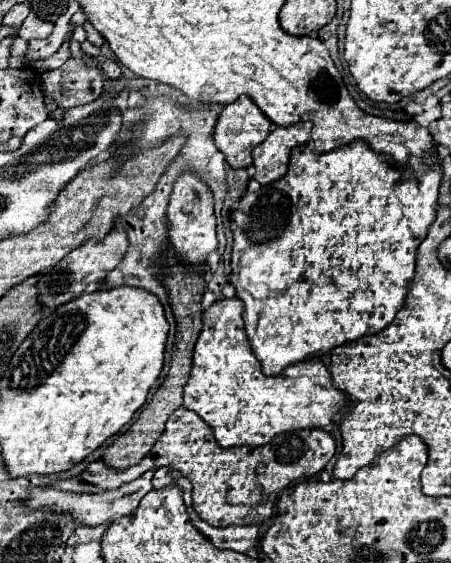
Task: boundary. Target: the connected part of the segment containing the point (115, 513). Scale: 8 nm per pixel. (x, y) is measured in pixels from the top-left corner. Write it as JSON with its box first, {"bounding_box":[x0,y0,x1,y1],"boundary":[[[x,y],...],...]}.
{"bounding_box":[28,470,154,526],"boundary":[[[148,470],[146,474],[132,480],[130,484],[122,484],[116,490],[106,490],[106,492],[98,492],[98,494],[72,494],[72,492],[54,490],[54,488],[46,488],[46,490],[44,488],[34,488],[32,498],[28,500],[28,506],[32,506],[32,508],[52,508],[56,512],[70,512],[72,516],[76,516],[76,520],[80,524],[98,526],[102,522],[110,522],[110,520],[114,522],[122,516],[132,514],[138,508],[144,494],[148,494],[148,490],[152,488],[152,484],[150,484],[152,476],[154,476],[154,470]]]}

